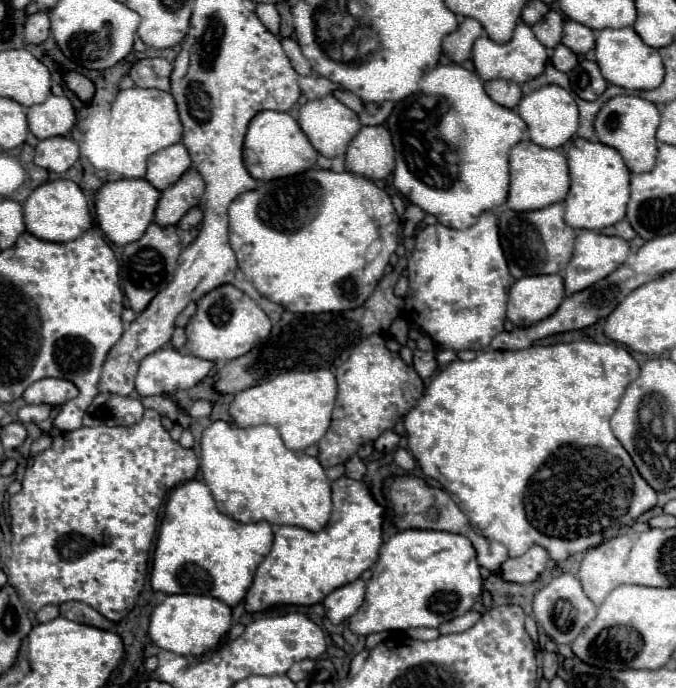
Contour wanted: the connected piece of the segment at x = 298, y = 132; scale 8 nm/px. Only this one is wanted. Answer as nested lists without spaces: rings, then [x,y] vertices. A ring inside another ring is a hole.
[[[263,110],[251,122],[245,134],[243,160],[249,174],[257,180],[275,180],[317,166],[317,150],[289,112]]]

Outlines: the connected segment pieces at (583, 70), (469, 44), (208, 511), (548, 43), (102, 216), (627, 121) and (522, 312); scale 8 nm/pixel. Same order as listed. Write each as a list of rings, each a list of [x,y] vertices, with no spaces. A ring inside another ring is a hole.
[[[581,60],[577,68],[569,72],[569,80],[573,92],[583,100],[597,100],[607,88],[607,82],[593,60]]]
[[[461,18],[461,24],[455,32],[451,32],[445,40],[443,40],[443,54],[455,62],[455,64],[463,64],[465,60],[471,58],[471,50],[473,50],[473,42],[483,34],[483,26],[473,20],[473,18]]]
[[[189,480],[175,486],[159,526],[153,554],[151,586],[165,594],[205,594],[227,606],[237,606],[255,576],[257,566],[269,554],[273,544],[271,524],[243,524],[217,510],[215,500],[201,480]]]
[[[549,10],[545,14],[543,20],[539,20],[537,24],[533,24],[533,34],[537,36],[537,40],[545,46],[545,48],[555,48],[561,42],[563,36],[563,16],[555,10]]]
[[[125,178],[117,182],[107,182],[97,192],[99,228],[113,244],[127,246],[145,234],[147,226],[153,220],[157,200],[159,200],[159,190],[153,188],[145,178]]]
[[[615,96],[599,110],[595,118],[595,132],[599,142],[619,150],[627,168],[631,170],[631,176],[653,170],[659,146],[655,140],[657,126],[659,126],[659,108],[653,102],[639,96]]]
[[[525,276],[509,290],[507,318],[517,328],[527,328],[549,314],[553,314],[565,298],[563,278],[553,276]]]

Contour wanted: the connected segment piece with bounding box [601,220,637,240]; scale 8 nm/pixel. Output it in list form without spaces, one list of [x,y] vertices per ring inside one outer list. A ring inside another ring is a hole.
[[[621,220],[615,226],[609,226],[609,228],[601,230],[601,232],[607,234],[607,236],[619,236],[623,240],[633,240],[637,236],[637,232],[633,232],[633,228],[631,228],[631,224],[627,220]]]

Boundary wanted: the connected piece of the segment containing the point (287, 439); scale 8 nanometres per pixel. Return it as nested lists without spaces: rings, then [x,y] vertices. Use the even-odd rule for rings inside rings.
[[[319,368],[309,372],[283,372],[281,376],[259,384],[257,388],[247,388],[239,392],[229,404],[229,414],[233,422],[241,428],[269,424],[281,432],[281,438],[289,450],[305,450],[311,444],[317,444],[329,424],[331,412],[337,396],[337,382],[333,372]]]

